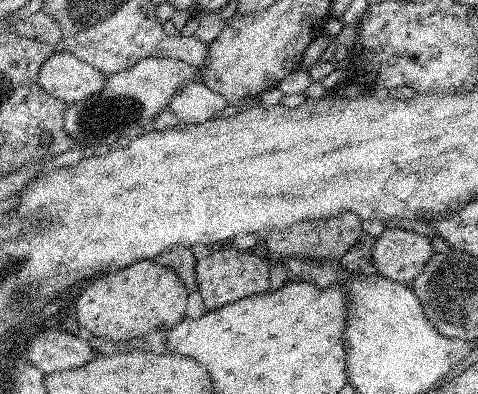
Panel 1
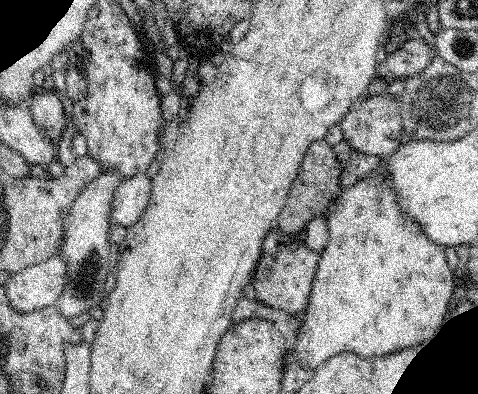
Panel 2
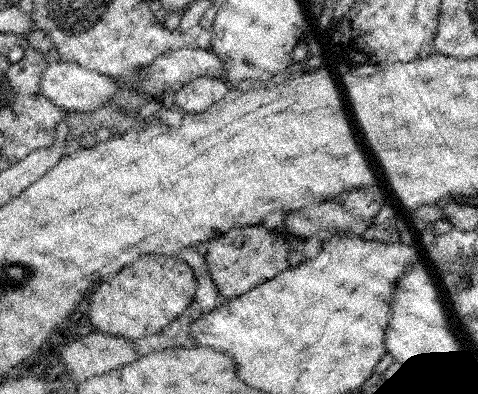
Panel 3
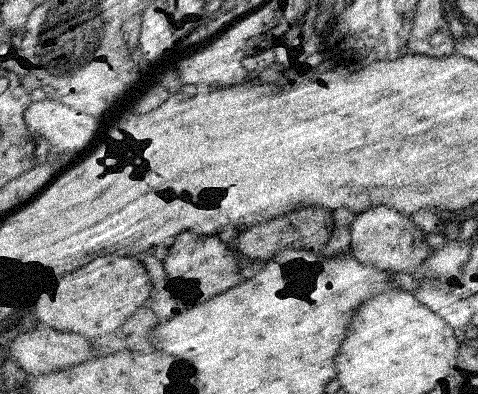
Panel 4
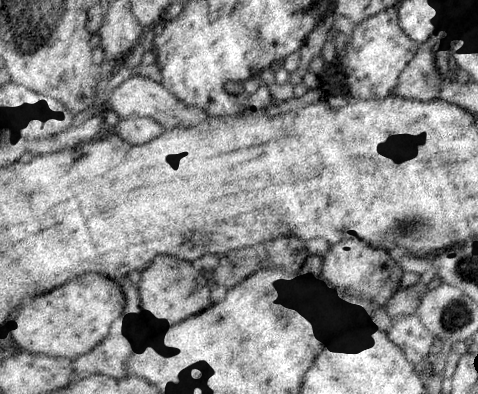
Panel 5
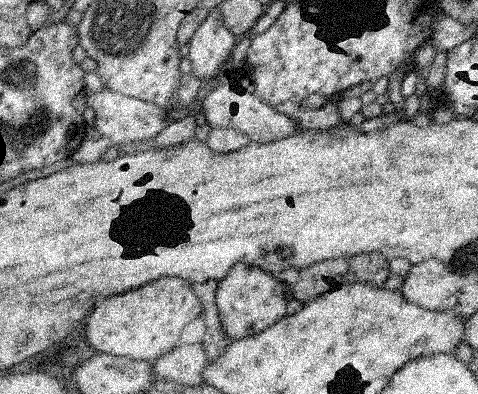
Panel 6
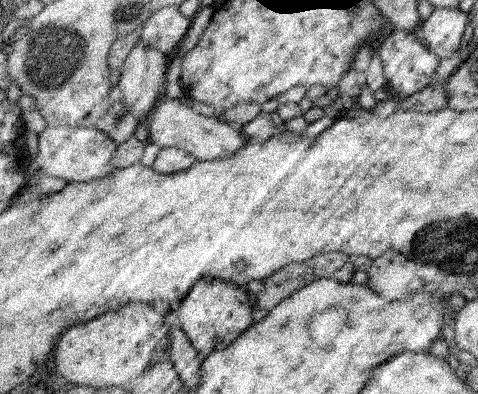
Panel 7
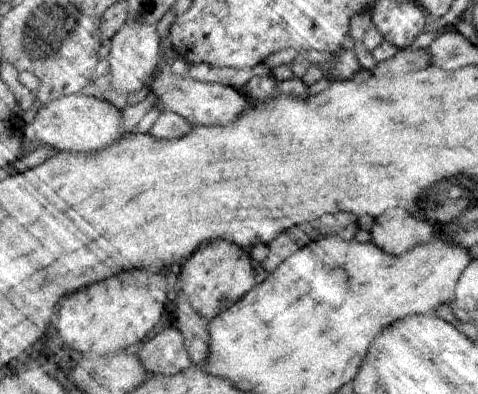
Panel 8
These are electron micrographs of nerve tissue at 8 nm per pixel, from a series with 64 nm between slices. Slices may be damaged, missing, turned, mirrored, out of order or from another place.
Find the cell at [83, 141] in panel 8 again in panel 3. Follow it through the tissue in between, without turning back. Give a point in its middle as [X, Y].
[78, 90]

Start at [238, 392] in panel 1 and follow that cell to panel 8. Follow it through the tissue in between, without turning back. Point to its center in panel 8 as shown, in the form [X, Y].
[301, 336]

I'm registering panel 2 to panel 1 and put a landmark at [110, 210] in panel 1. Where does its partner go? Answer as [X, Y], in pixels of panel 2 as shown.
[160, 335]

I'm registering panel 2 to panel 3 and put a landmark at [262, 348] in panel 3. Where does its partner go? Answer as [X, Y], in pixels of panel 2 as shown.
[363, 322]

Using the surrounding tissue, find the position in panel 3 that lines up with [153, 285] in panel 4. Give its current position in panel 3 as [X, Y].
[197, 281]

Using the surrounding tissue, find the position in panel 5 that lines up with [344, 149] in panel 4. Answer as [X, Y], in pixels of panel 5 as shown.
[326, 187]

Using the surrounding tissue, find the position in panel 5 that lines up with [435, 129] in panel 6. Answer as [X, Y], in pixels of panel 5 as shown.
[347, 107]

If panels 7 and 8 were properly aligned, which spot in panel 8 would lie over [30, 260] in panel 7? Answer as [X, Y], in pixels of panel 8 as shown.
[29, 229]

